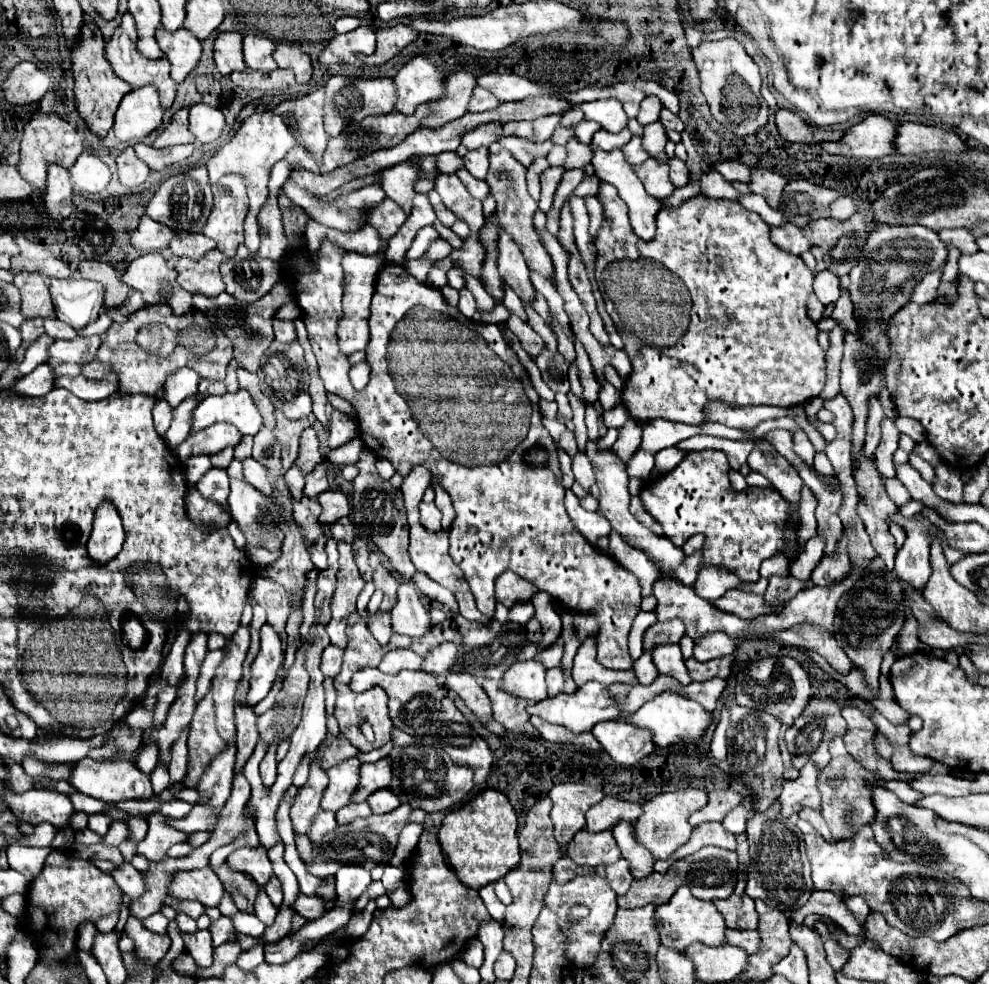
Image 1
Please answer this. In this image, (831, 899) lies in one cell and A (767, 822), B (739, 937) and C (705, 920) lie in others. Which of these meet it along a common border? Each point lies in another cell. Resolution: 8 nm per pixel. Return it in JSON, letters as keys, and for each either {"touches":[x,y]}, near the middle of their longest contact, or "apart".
{"A":{"touches":[804,904]},"B":"apart","C":"apart"}

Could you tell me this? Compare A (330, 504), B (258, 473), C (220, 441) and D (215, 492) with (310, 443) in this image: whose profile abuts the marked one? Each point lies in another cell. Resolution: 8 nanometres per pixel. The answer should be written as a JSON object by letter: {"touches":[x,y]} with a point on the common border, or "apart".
{"A":"apart","B":"apart","C":"apart","D":"apart"}

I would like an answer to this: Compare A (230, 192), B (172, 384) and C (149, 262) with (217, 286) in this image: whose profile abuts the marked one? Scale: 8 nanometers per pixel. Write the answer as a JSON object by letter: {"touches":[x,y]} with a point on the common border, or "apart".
{"A":{"touches":[221,252]},"B":"apart","C":{"touches":[184,288]}}

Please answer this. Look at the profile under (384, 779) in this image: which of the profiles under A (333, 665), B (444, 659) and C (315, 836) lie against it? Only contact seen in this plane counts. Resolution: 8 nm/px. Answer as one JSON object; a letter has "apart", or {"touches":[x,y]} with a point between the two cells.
{"A":"apart","B":"apart","C":"apart"}

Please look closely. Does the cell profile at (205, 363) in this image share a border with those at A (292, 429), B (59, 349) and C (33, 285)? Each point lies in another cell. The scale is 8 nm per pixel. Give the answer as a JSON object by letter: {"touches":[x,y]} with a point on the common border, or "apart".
{"A":"apart","B":{"touches":[94,356]},"C":"apart"}

